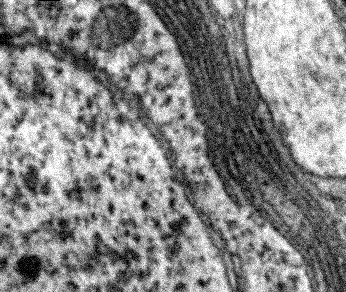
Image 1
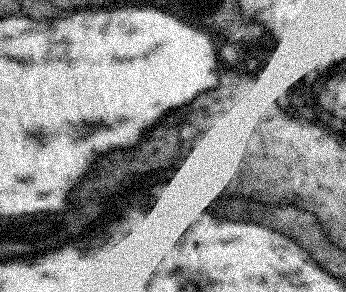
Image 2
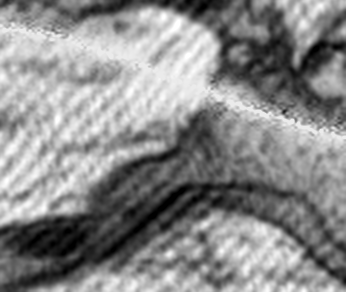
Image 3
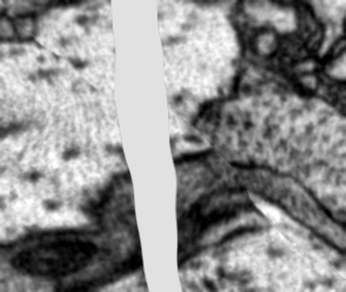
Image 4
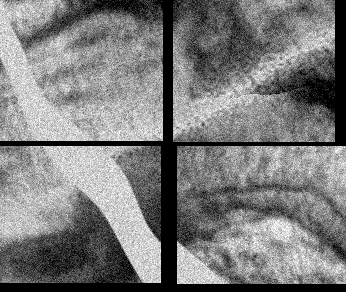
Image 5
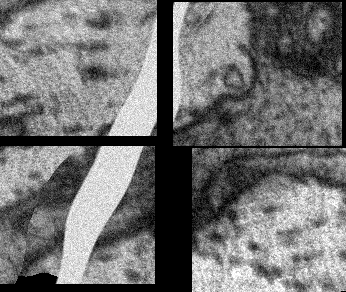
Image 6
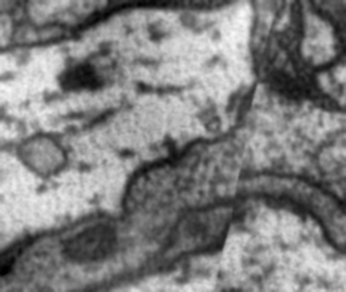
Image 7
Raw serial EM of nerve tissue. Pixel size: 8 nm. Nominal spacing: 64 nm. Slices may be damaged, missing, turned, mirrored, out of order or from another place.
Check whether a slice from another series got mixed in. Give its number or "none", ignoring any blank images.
1

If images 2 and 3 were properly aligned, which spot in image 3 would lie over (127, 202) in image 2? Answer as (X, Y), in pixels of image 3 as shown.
(153, 216)

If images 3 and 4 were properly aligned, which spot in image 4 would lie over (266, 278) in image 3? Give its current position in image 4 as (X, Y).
(290, 283)

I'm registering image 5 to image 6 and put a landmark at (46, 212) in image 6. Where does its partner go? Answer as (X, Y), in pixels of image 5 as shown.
(52, 276)

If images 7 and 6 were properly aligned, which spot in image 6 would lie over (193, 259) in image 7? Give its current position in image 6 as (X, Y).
(240, 214)

